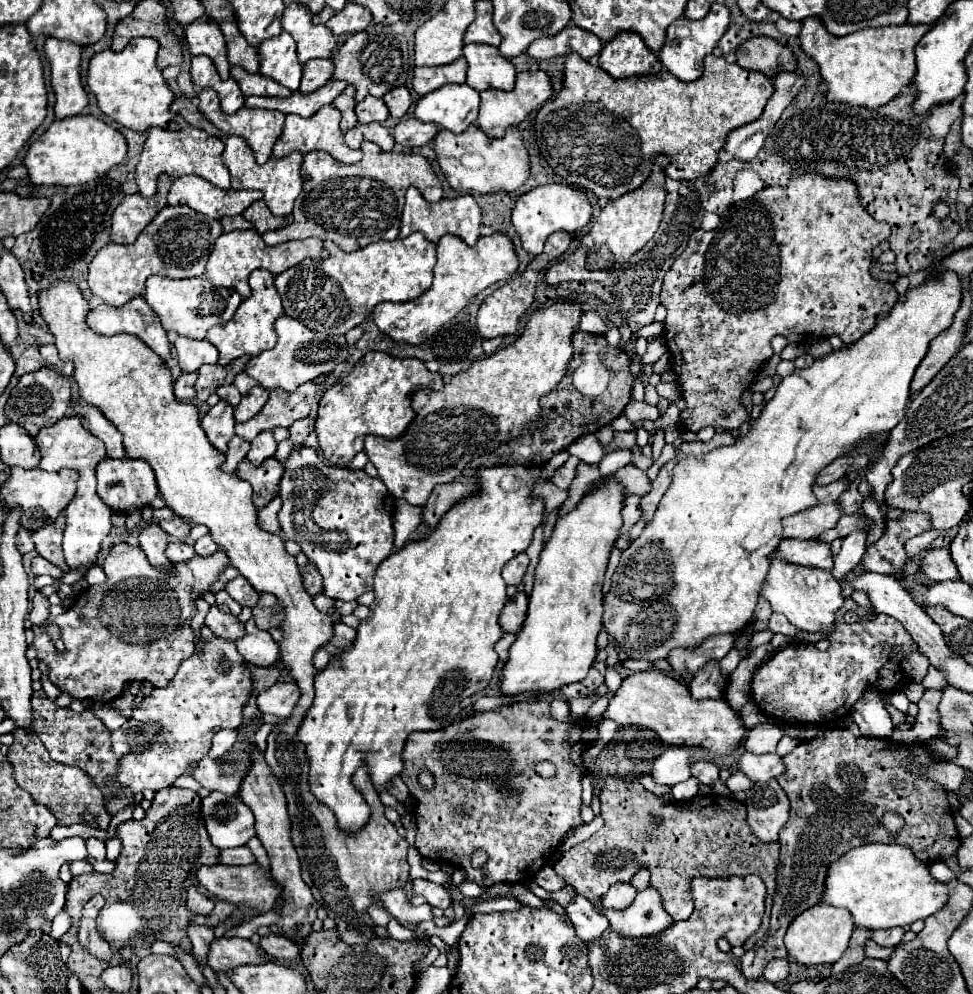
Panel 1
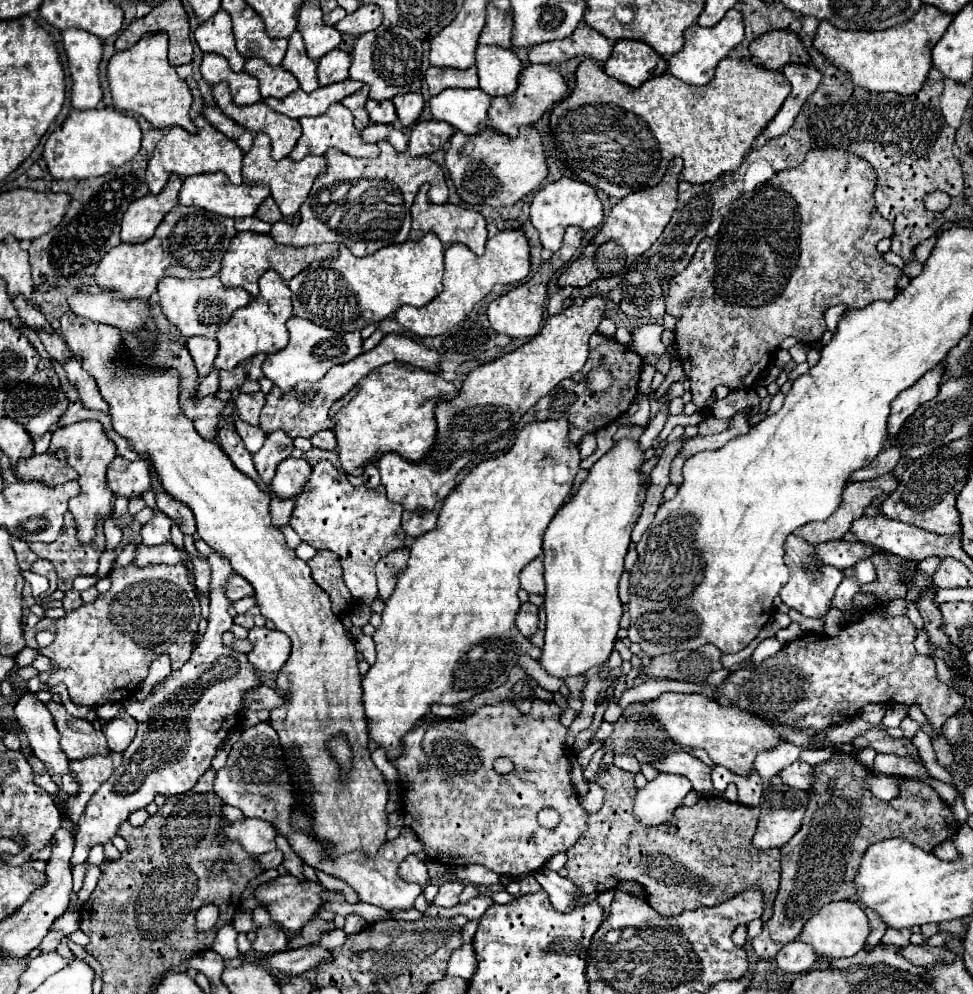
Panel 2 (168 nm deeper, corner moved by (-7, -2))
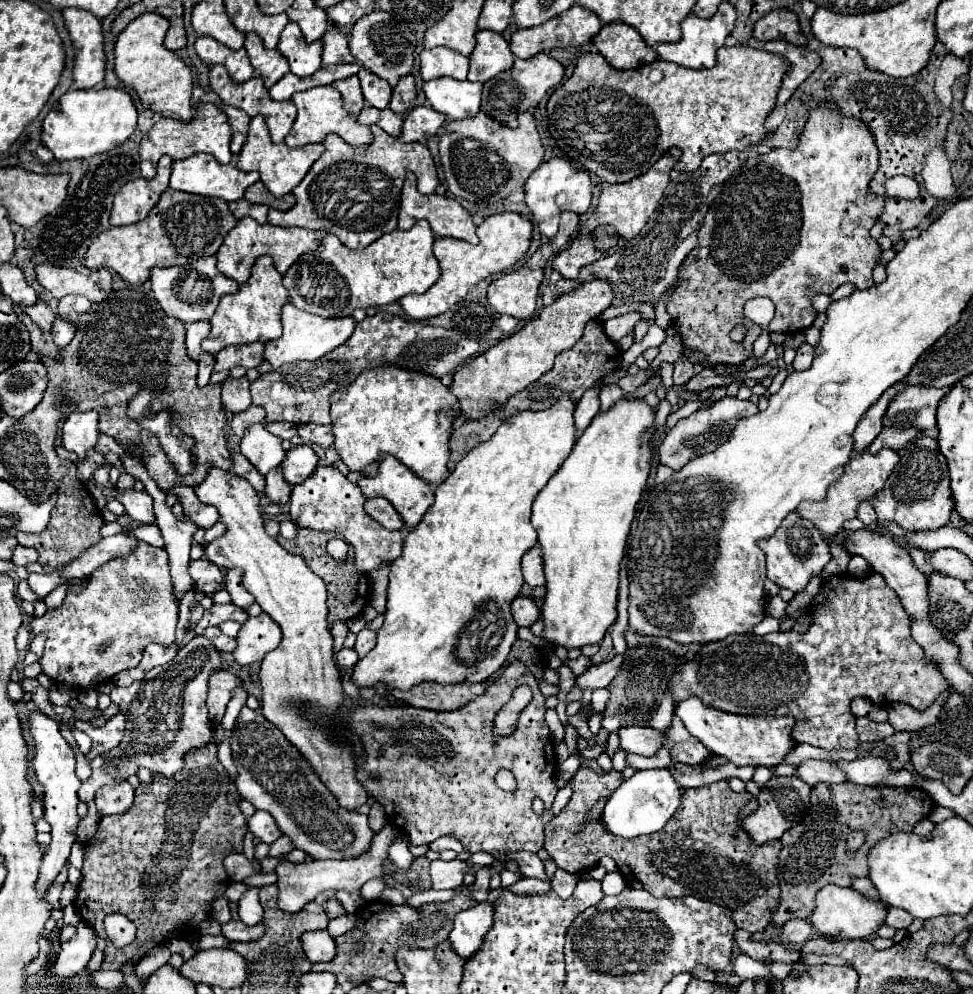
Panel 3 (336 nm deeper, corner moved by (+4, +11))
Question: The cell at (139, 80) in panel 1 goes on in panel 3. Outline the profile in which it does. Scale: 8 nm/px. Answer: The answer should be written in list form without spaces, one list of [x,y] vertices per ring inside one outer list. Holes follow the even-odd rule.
[[[145,13],[119,33],[115,41],[115,75],[117,79],[133,89],[141,103],[155,113],[165,117],[177,117],[189,121],[191,111],[191,71],[189,67],[169,49],[163,47],[163,37],[169,27],[169,21],[157,13]]]

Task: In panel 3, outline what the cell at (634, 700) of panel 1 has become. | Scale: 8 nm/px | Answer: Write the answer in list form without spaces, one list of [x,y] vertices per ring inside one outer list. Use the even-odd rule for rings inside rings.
[[[695,695],[685,701],[679,701],[675,707],[675,715],[685,723],[687,731],[693,737],[697,737],[711,753],[727,757],[737,767],[743,765],[775,767],[783,761],[783,755],[795,745],[795,741],[791,739],[791,727],[795,725],[793,717],[759,717],[759,715],[725,713],[715,707],[703,705],[703,701]]]

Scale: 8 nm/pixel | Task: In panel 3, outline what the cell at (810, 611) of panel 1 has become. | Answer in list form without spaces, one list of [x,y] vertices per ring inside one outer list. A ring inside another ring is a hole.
[[[795,511],[781,521],[781,527],[777,527],[771,539],[761,541],[759,545],[767,555],[767,577],[775,585],[791,589],[793,593],[803,591],[807,583],[815,575],[819,575],[825,569],[825,565],[831,561],[831,551],[823,535],[813,527],[813,523],[805,523],[805,519],[801,519]]]

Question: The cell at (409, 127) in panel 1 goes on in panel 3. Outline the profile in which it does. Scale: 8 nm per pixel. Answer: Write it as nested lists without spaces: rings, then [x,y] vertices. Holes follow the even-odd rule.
[[[415,107],[409,111],[409,115],[403,121],[401,129],[401,139],[405,143],[409,141],[427,141],[429,137],[437,135],[437,131],[443,127],[445,117],[431,109],[431,107]]]

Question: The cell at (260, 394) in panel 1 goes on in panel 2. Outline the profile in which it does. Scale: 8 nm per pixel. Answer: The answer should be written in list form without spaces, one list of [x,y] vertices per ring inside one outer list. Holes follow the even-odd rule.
[[[254,392],[254,394],[240,394],[236,400],[234,400],[234,408],[238,410],[238,416],[240,420],[256,426],[258,424],[258,416],[260,416],[260,410],[266,402],[266,396],[264,392]]]

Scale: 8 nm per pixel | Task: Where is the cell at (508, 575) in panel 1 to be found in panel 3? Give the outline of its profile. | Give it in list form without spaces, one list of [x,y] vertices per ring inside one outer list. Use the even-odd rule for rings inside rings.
[[[533,545],[521,559],[521,571],[523,571],[523,579],[527,585],[537,587],[537,585],[545,585],[545,575],[543,575],[543,567],[541,567],[541,547]]]

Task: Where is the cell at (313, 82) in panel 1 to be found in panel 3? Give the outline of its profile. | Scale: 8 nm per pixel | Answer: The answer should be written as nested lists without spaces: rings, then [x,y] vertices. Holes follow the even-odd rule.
[[[327,31],[323,35],[323,65],[339,65],[339,63],[353,63],[353,55],[349,55],[349,45],[343,33],[339,31]]]

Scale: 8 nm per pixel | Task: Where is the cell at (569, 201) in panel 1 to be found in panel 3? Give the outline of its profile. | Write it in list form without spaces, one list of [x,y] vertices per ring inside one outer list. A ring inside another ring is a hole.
[[[553,157],[539,165],[539,169],[525,183],[525,203],[539,227],[539,233],[545,237],[555,237],[561,211],[575,211],[583,215],[591,207],[591,179],[587,171],[575,169],[569,161]]]

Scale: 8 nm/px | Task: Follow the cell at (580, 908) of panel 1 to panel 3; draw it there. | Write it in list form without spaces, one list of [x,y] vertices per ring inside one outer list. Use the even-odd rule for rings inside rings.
[[[519,851],[513,853],[511,859],[515,859],[519,863],[519,869],[525,877],[537,877],[541,881],[549,881],[547,873],[545,873],[545,865],[543,861],[537,857],[537,853],[529,853],[529,851]]]

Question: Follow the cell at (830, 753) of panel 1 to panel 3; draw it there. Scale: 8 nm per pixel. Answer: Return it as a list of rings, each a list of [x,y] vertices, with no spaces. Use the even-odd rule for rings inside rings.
[[[849,781],[841,785],[811,787],[809,811],[781,837],[783,849],[777,865],[781,899],[769,923],[781,927],[791,919],[807,919],[813,911],[813,899],[821,887],[829,883],[851,887],[855,877],[867,877],[869,847],[885,835],[897,831],[911,833],[913,827],[927,819],[933,809],[933,799],[919,787],[867,787],[853,785]],[[853,831],[865,833],[865,847],[859,847],[857,853],[847,849],[847,835]]]

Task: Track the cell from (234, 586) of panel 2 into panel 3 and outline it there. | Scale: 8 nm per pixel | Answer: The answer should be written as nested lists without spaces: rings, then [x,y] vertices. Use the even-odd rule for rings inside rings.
[[[197,559],[189,563],[189,573],[193,577],[193,585],[197,591],[211,595],[223,587],[223,575],[221,569],[215,563],[209,563],[207,559]]]

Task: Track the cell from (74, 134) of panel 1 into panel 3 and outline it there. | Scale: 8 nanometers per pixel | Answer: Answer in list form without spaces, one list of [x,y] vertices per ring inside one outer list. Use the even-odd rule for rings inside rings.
[[[87,89],[67,91],[43,121],[41,141],[55,155],[57,161],[89,159],[93,155],[111,151],[125,143],[137,125],[137,111],[133,99],[123,89]]]

